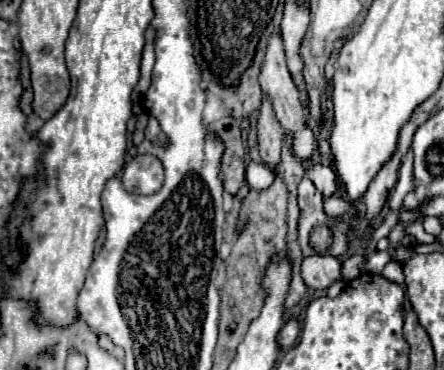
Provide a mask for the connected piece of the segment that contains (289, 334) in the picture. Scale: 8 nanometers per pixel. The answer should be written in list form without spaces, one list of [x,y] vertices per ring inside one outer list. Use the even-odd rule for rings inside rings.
[[[290,320],[282,330],[280,330],[280,336],[278,336],[278,342],[284,350],[288,350],[296,340],[298,340],[298,334],[300,334],[300,326],[296,320]]]

